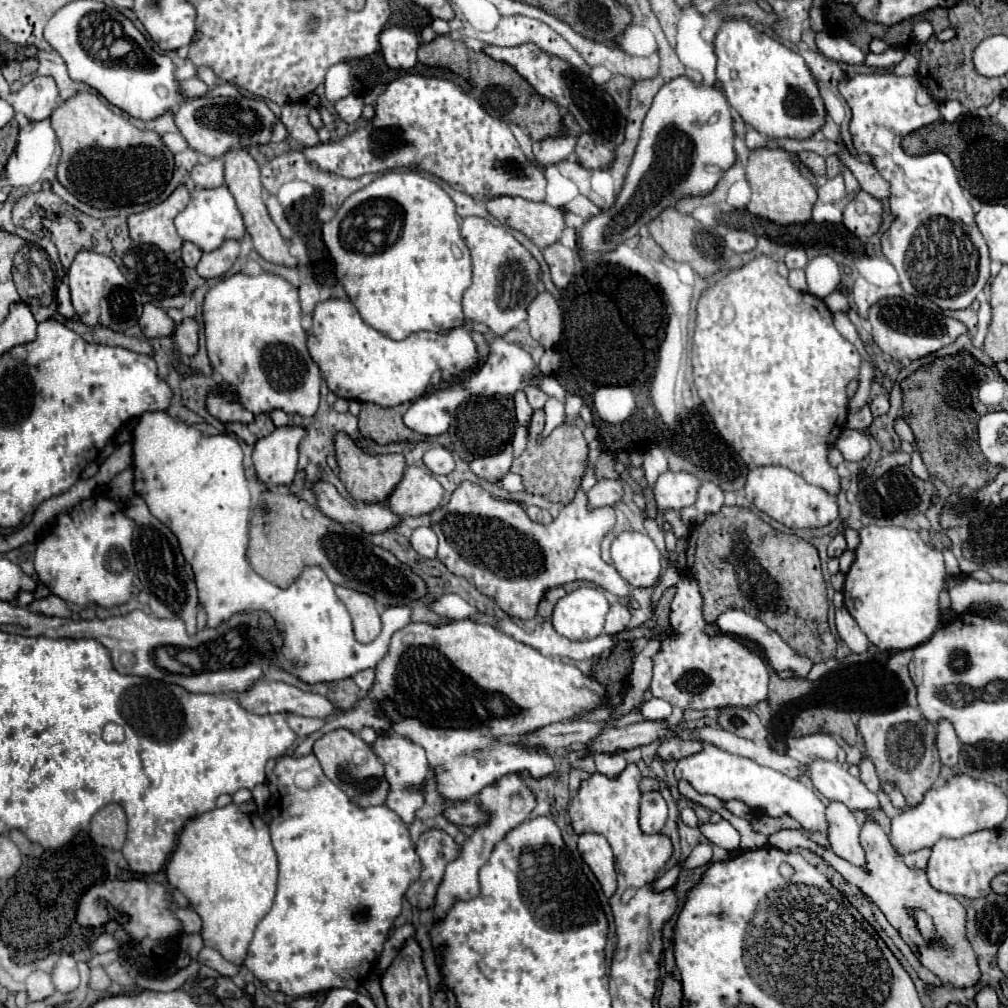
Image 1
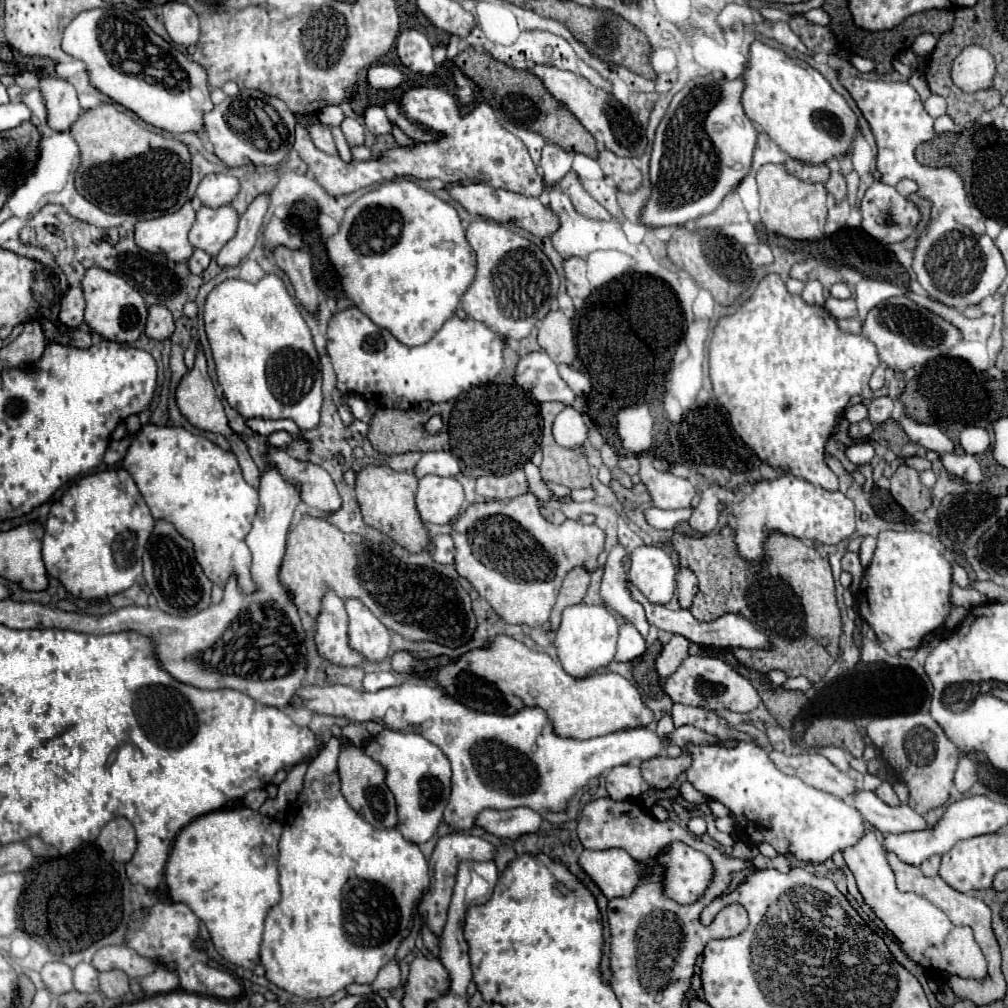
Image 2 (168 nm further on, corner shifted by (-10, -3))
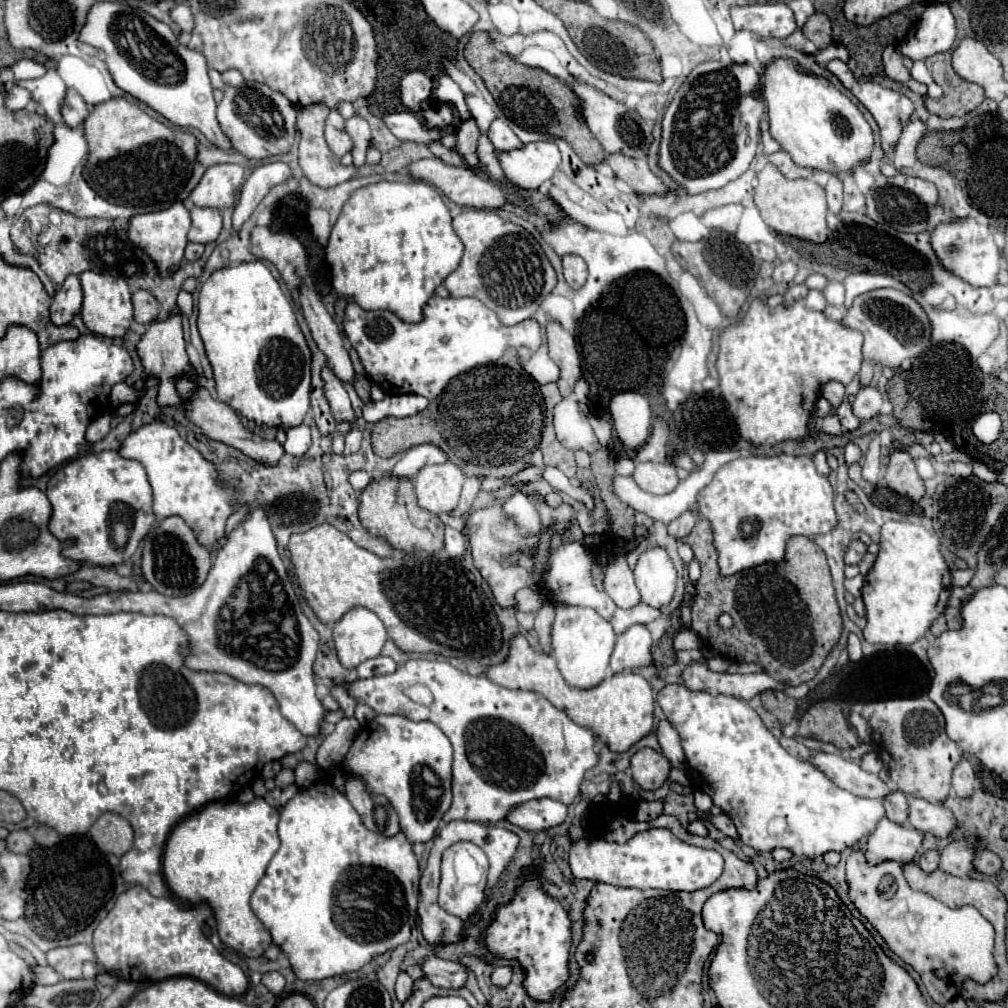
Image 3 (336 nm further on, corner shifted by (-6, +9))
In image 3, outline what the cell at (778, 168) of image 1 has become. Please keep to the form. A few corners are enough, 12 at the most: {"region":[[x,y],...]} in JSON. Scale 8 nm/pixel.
{"region":[[766,164],[754,202],[778,234],[822,244],[826,194]]}

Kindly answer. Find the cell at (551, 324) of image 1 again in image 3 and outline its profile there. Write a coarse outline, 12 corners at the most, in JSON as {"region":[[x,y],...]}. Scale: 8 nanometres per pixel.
{"region":[[558,322],[546,326],[550,358],[560,368],[562,396],[582,378],[574,338]]}

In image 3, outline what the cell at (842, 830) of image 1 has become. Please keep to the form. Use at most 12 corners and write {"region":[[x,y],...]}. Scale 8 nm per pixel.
{"region":[[848,856],[848,896],[946,1006],[998,972],[974,906]]}

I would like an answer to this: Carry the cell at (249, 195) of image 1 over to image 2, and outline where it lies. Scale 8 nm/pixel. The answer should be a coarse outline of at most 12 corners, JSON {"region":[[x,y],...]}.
{"region":[[276,246],[270,256],[306,310],[318,306],[308,250]]}

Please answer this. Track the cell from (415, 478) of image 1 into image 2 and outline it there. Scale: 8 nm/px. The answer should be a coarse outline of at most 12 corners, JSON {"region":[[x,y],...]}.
{"region":[[422,476],[416,508],[422,522],[448,524],[462,508],[456,478]]}

